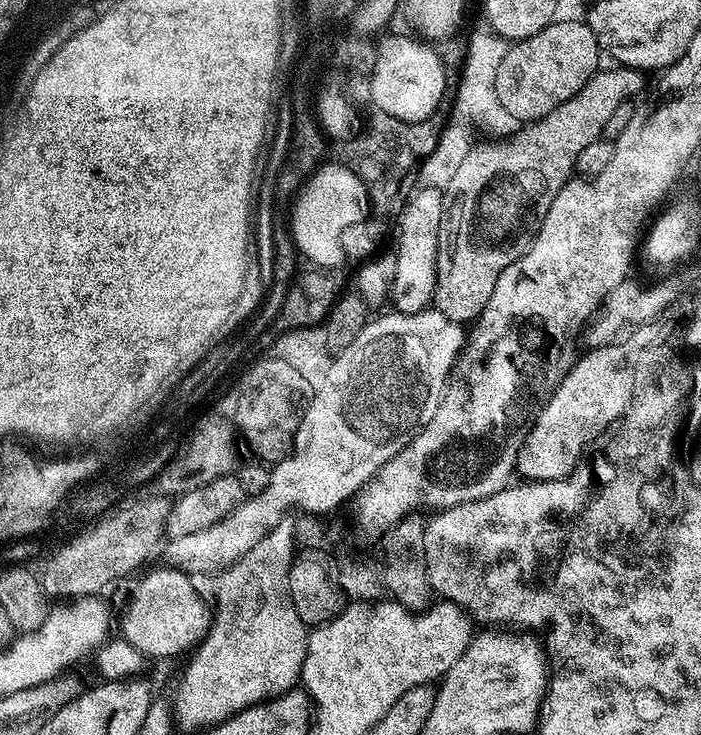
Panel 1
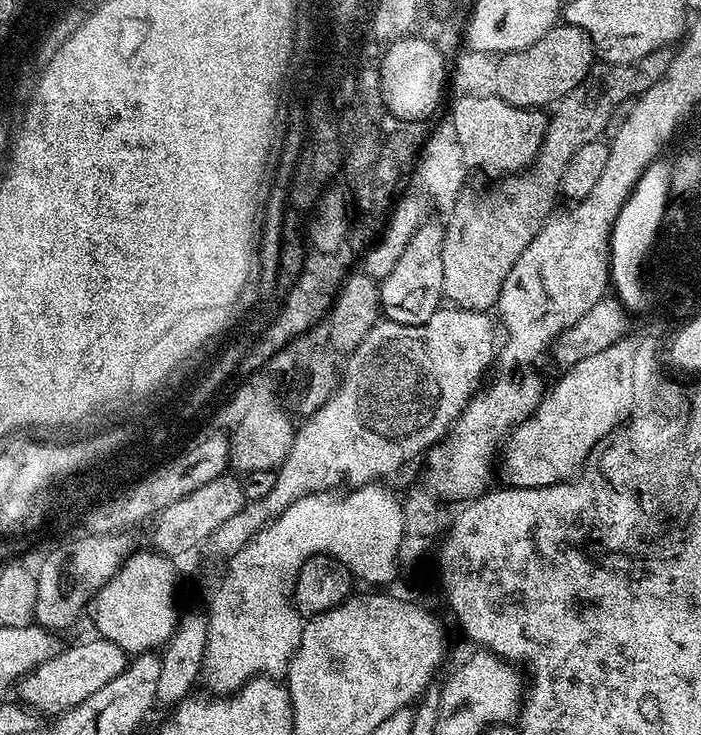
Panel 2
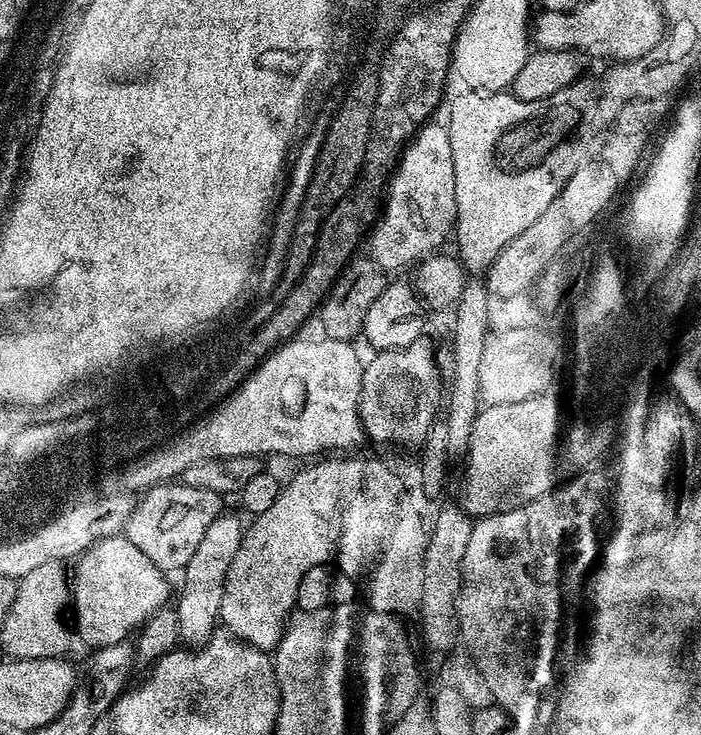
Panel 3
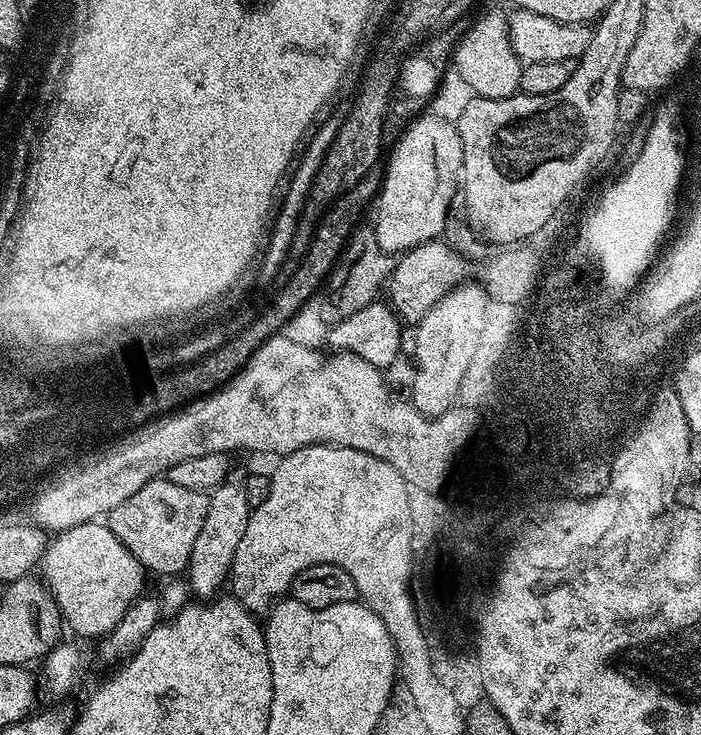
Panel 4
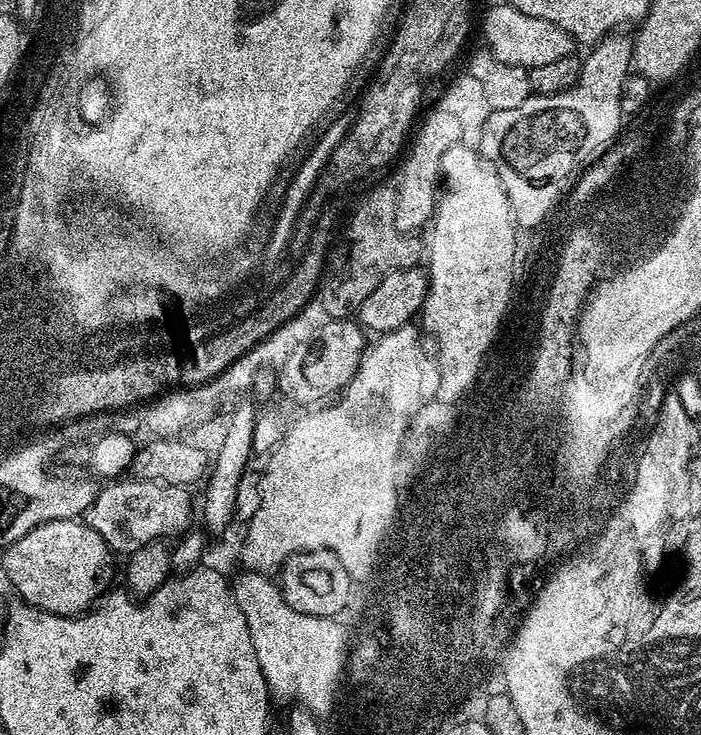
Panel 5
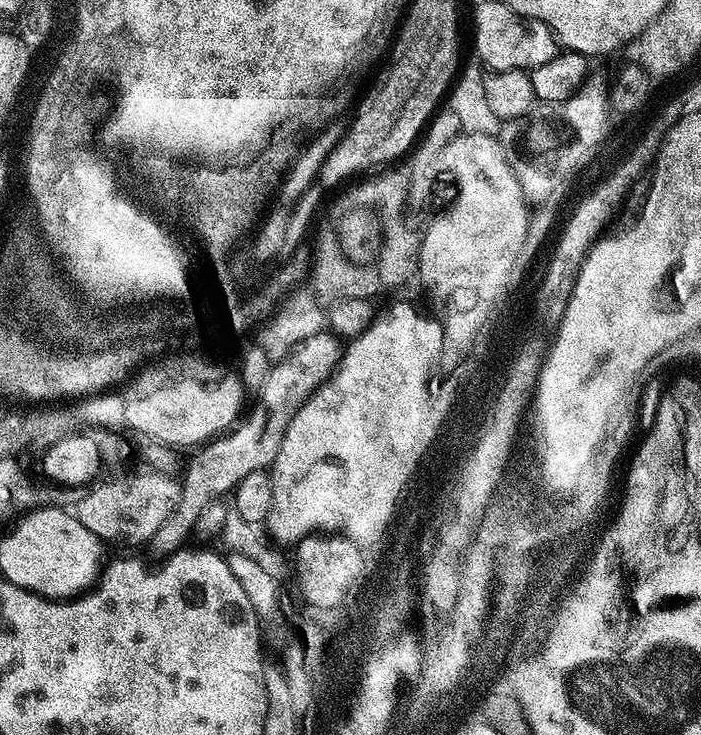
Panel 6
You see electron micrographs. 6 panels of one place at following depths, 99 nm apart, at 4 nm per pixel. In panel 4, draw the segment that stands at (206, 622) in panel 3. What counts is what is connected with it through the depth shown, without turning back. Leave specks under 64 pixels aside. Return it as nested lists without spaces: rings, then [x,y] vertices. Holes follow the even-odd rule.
[[[233,467],[223,483],[213,489],[209,495],[206,519],[202,524],[197,541],[194,542],[186,569],[190,591],[199,599],[213,597],[217,593],[215,590],[221,586],[223,581],[224,583],[227,581],[231,573],[234,552],[246,532],[251,516],[249,500],[244,490],[247,475],[245,469]]]

